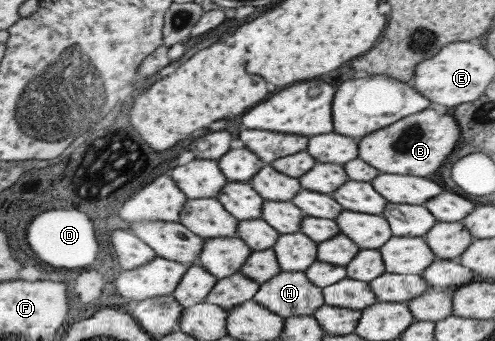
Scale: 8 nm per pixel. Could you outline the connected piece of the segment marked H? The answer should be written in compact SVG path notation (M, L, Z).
M280 271L276 277L262 282L251 300L284 320L298 314L312 314L322 306L320 290L302 272Z

